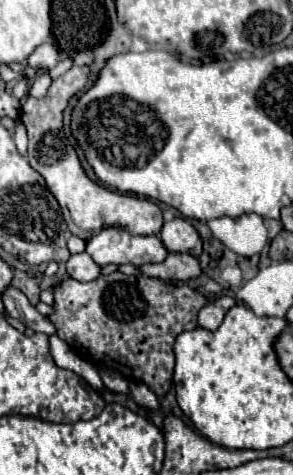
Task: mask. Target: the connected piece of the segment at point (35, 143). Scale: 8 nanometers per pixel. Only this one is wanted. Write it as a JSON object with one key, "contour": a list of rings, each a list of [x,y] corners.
{"contour":[[[74,66],[64,76],[60,76],[58,80],[52,82],[52,86],[44,98],[30,96],[28,102],[22,106],[20,120],[26,124],[28,140],[30,140],[28,162],[36,172],[40,172],[44,176],[46,186],[56,196],[70,232],[80,236],[82,240],[88,240],[88,238],[100,234],[108,226],[124,228],[130,234],[140,234],[140,236],[160,234],[160,228],[164,224],[160,206],[154,204],[152,200],[130,196],[130,194],[120,194],[120,192],[114,192],[110,188],[104,188],[104,186],[92,182],[88,178],[88,174],[84,172],[74,146],[64,136],[64,124],[62,124],[64,110],[74,94],[86,90],[88,78],[90,78],[88,66]]]}

